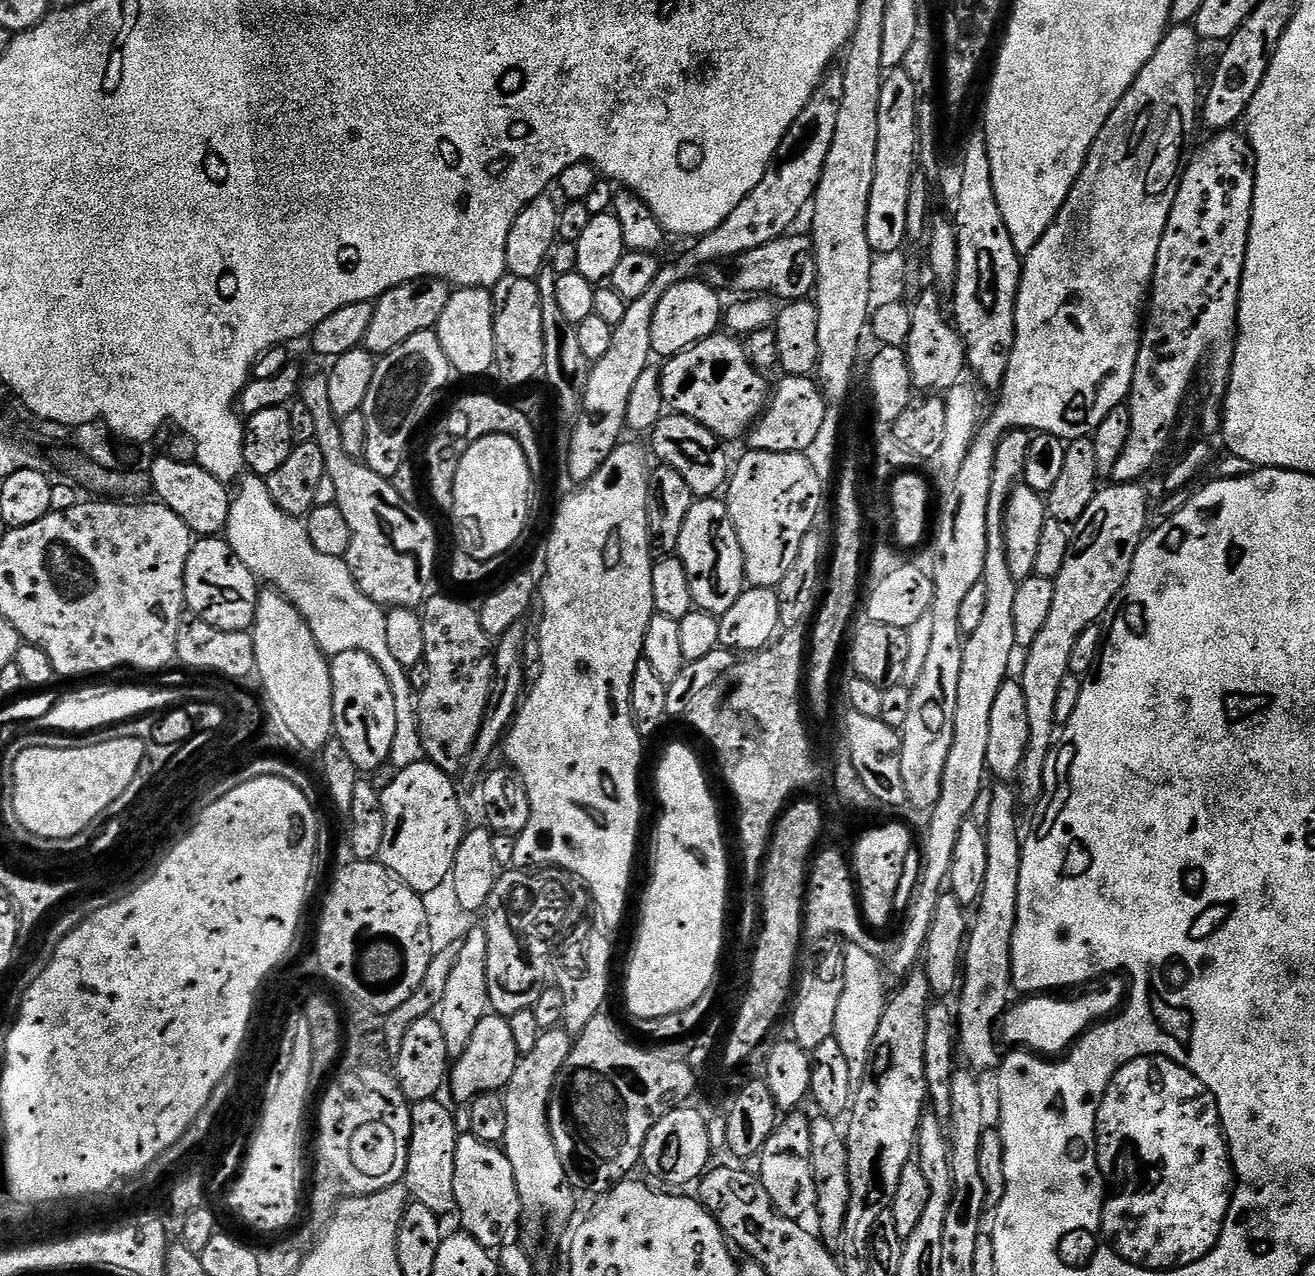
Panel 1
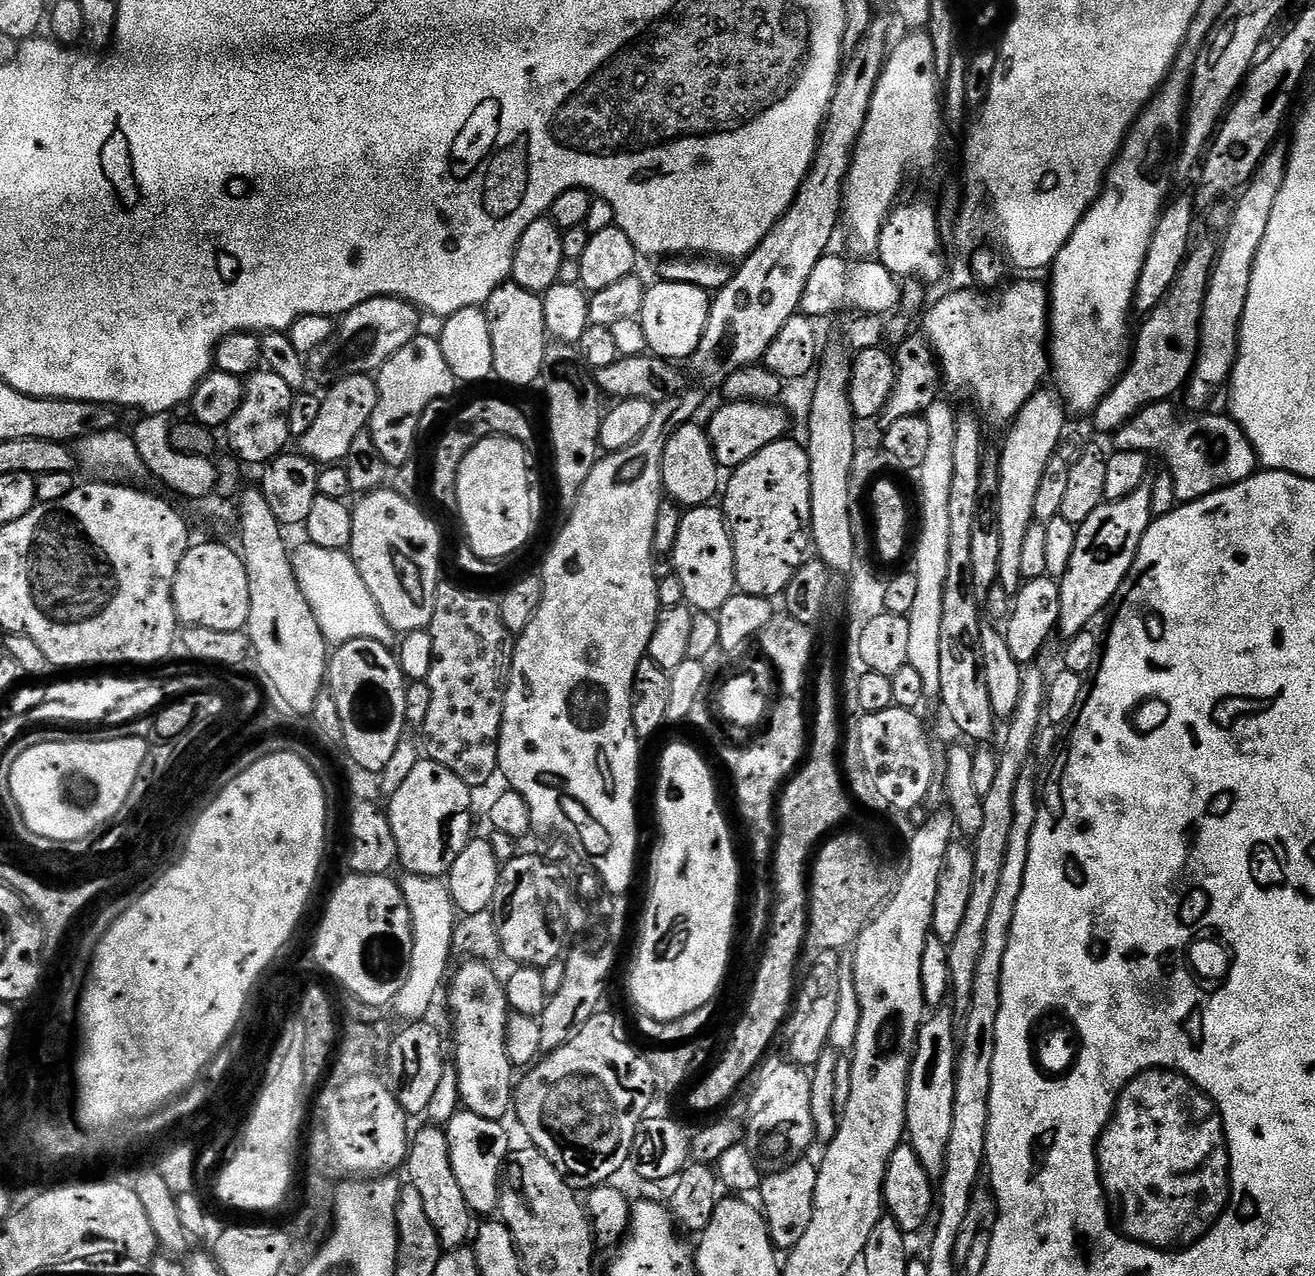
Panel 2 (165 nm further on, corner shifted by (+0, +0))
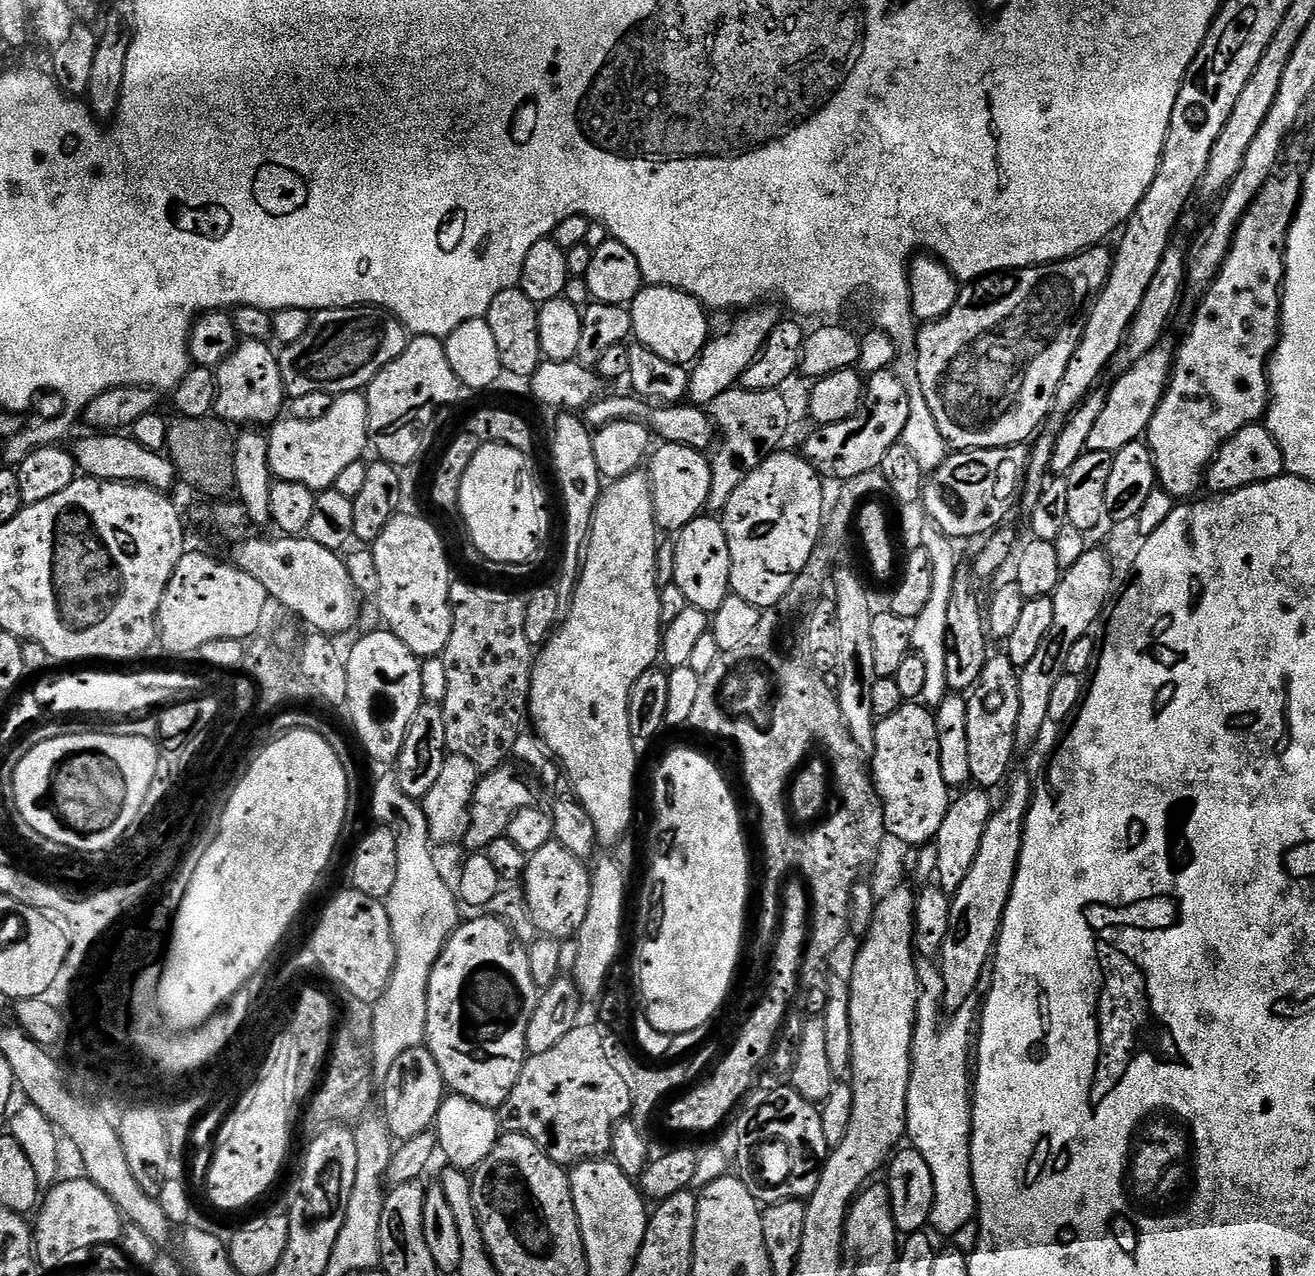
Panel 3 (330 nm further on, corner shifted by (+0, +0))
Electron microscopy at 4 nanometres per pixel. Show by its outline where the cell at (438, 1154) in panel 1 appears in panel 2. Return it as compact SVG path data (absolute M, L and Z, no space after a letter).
M427 1126L420 1133L413 1135L410 1140L408 1158L406 1161L407 1179L422 1194L422 1202L426 1202L426 1214L430 1217L430 1224L440 1239L440 1247L444 1250L455 1250L465 1247L469 1243L470 1237L474 1232L474 1213L468 1207L466 1198L462 1198L462 1190L458 1187L458 1178L454 1178L454 1166L450 1162L450 1146L448 1145L448 1133L440 1126Z

